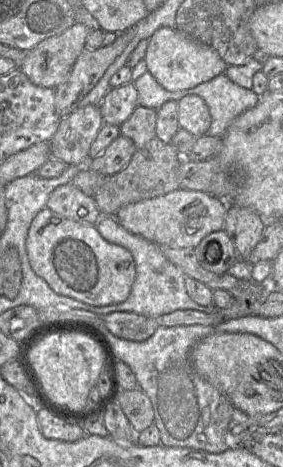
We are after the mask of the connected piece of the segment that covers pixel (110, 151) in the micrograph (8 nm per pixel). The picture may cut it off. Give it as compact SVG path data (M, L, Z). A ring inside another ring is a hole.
M120 135L95 159L89 160L85 167L106 176L113 176L128 166L134 152L133 141Z

